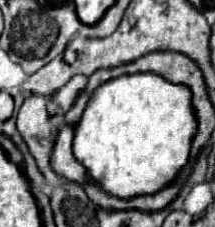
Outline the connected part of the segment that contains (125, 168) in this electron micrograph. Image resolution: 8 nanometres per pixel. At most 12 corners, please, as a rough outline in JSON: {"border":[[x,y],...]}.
{"border":[[110,79],[74,127],[104,193],[154,195],[186,165],[192,93]]}

